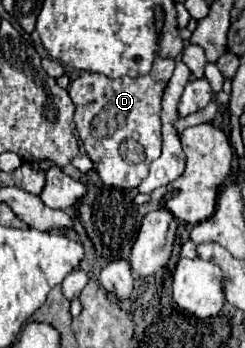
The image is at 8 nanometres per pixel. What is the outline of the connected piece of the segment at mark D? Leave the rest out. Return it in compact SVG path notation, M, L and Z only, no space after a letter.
M158 57L154 61L150 73L144 75L142 79L130 79L130 77L108 79L100 73L82 73L80 77L76 77L70 83L68 93L72 97L72 103L76 105L76 113L74 113L76 131L104 185L118 187L118 189L138 187L142 183L142 179L148 175L148 165L160 155L160 149L162 149L160 101L162 101L164 87L168 83L168 79L172 77L172 71L174 71L174 59Z

